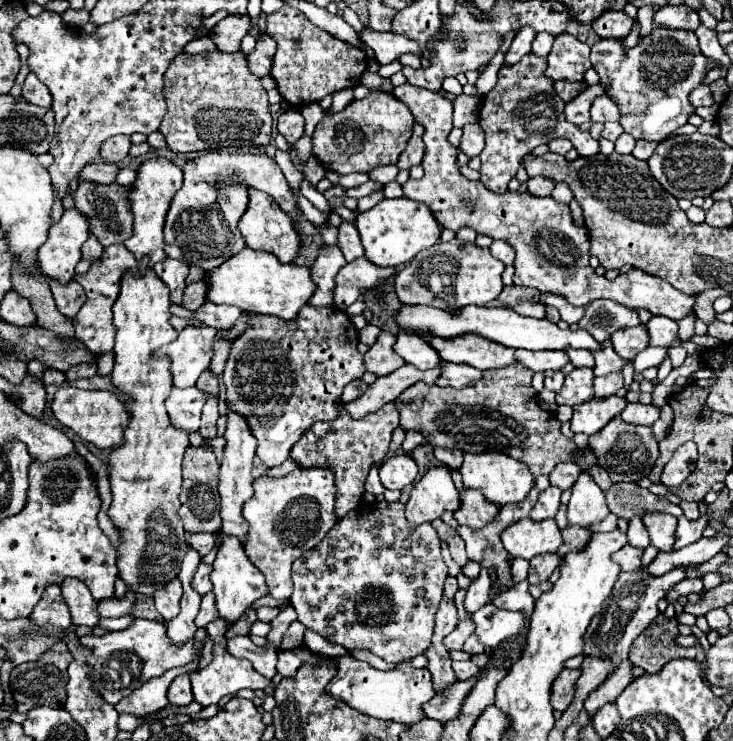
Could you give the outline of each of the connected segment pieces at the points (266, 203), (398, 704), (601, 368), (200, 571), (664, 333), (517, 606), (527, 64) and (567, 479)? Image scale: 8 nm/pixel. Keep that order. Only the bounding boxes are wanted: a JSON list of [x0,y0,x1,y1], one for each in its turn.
[[239,188,299,262],[327,656,435,724],[593,340,627,376],[191,562,213,596],[647,316,677,346],[493,580,533,614],[479,54,599,192],[549,462,579,490]]

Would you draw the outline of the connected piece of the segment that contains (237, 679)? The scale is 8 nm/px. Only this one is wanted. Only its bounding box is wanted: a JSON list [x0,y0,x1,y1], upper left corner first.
[189,620,271,706]

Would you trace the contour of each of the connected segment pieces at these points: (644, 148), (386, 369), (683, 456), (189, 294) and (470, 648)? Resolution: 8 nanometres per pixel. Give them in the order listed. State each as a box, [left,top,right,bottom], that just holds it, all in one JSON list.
[[633,140,655,160],[365,332,405,376],[661,442,697,488],[183,276,209,310],[461,634,487,656]]

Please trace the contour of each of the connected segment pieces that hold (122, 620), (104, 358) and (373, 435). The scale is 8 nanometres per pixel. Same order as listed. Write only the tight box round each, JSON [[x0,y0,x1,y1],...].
[[99,616,135,630],[97,352,113,376],[291,404,399,518]]

